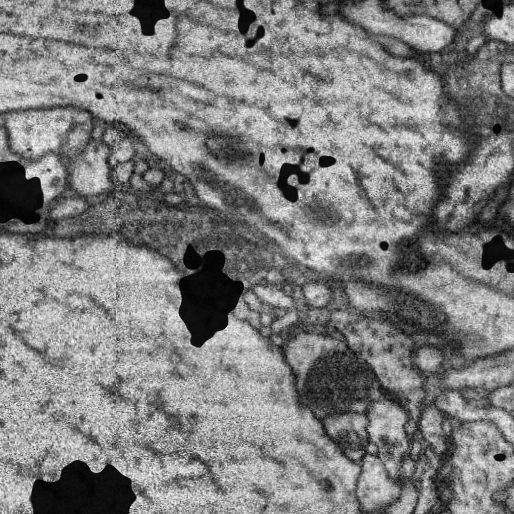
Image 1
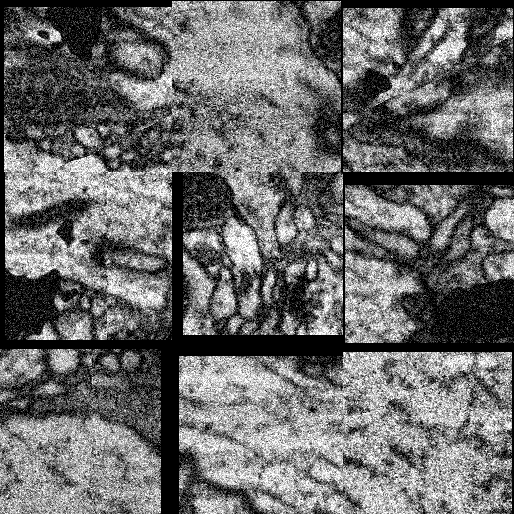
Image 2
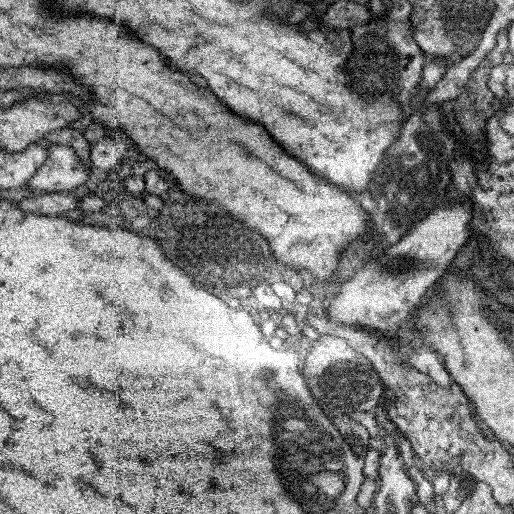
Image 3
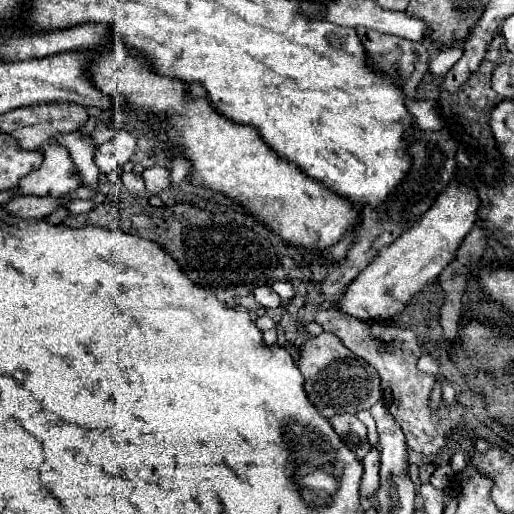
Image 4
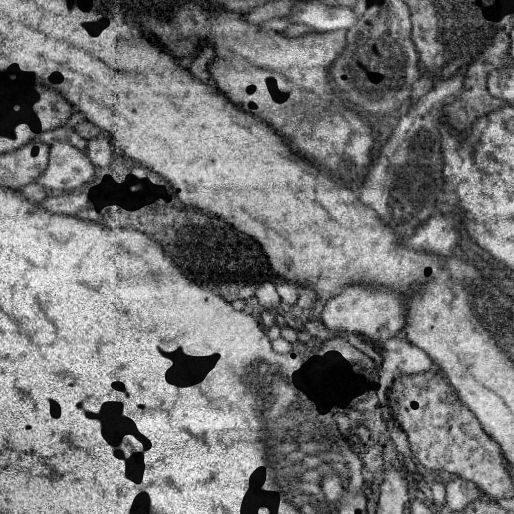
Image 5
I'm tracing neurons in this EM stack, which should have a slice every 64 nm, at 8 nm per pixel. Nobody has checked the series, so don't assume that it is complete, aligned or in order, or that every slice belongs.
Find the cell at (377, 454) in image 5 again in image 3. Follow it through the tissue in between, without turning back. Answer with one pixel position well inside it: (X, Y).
(372, 458)

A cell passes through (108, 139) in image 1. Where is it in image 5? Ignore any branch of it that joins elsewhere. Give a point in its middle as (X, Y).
(87, 129)

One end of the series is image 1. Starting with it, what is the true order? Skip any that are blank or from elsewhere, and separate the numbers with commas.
1, 2, 4, 3, 5

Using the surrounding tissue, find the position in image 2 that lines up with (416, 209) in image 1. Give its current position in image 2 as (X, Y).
(401, 50)

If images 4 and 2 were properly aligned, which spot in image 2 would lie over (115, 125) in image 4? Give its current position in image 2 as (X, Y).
(106, 299)

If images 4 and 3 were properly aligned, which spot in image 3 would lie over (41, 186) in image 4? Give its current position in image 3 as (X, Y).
(41, 186)

